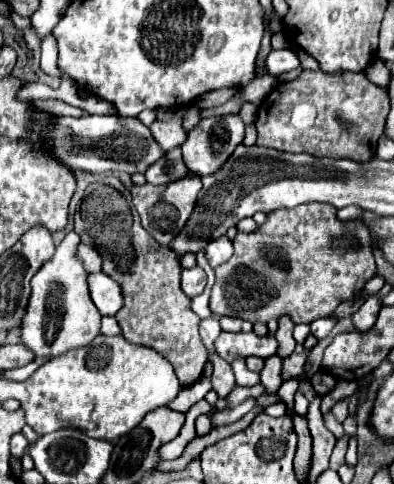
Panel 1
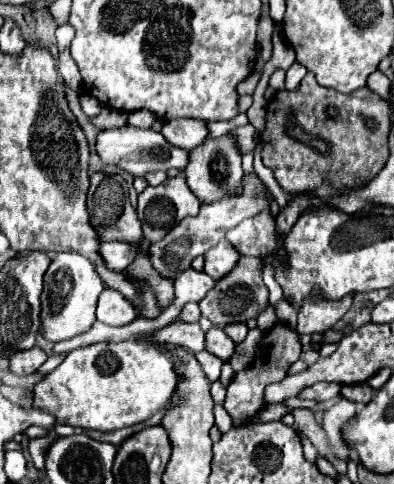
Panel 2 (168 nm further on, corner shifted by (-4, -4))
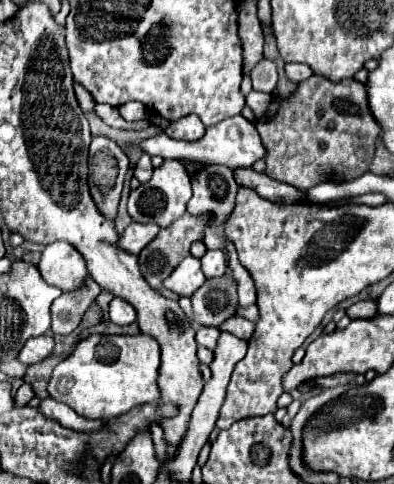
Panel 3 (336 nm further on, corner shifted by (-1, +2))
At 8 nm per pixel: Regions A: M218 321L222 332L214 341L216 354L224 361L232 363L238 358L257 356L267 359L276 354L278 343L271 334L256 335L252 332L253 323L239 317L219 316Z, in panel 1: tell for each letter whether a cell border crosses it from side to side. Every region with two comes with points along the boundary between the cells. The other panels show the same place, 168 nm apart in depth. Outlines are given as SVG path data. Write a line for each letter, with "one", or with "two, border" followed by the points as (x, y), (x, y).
A: two, border (222, 331), (237, 332), (251, 332)

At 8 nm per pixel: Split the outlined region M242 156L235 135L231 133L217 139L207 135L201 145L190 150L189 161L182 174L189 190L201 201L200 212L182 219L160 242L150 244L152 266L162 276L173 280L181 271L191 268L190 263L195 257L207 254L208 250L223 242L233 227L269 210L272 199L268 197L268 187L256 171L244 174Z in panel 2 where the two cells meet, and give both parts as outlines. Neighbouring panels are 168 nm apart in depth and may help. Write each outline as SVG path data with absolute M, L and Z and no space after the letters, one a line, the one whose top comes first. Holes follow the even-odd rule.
M234 134L222 135L214 139L207 135L201 145L189 152L188 164L182 174L188 184L189 190L200 199L201 203L218 200L221 196L233 194L241 190L241 176L244 176L242 156Z
M256 171L245 173L241 176L241 190L221 196L218 200L201 203L200 212L195 216L188 216L165 235L160 242L150 244L149 251L152 258L152 266L162 276L172 278L181 271L191 268L190 263L198 255L207 254L208 250L223 242L228 231L239 225L243 220L259 215L264 210L269 210L272 199L268 197L268 187L258 177Z

